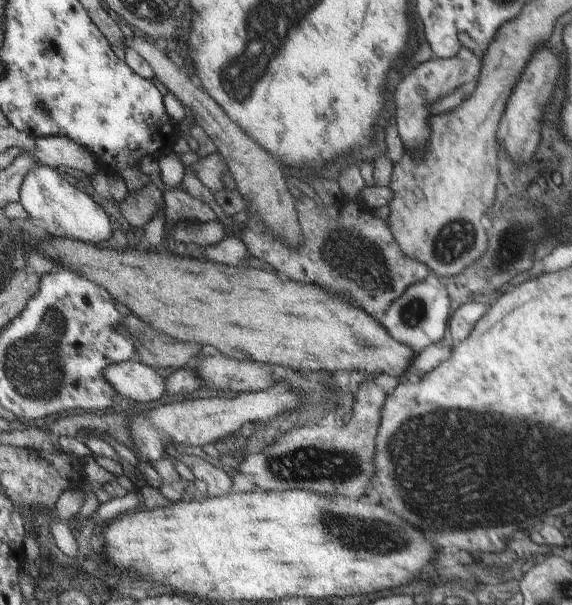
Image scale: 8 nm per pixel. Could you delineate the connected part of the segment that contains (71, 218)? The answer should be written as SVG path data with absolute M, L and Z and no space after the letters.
M46 163L32 169L21 188L21 202L31 218L52 236L75 238L84 242L106 242L114 234L114 226L104 206L96 202L83 186L74 185L62 170Z

